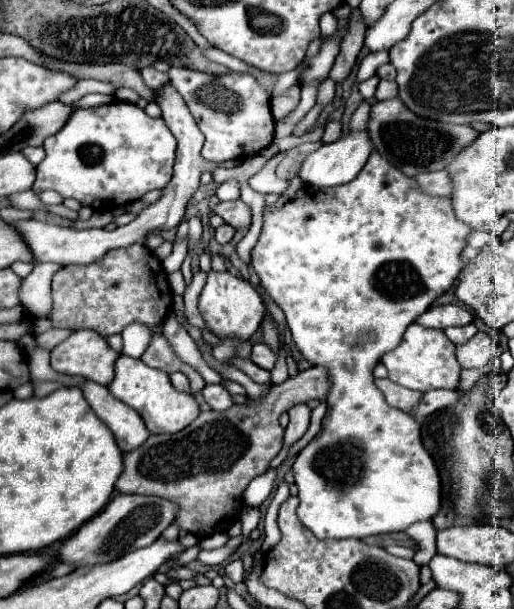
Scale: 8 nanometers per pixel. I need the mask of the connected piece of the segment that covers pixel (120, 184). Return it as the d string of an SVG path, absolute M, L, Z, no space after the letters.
M129 102L75 110L65 126L45 140L43 148L47 156L37 166L33 190L55 190L93 210L117 208L155 188L165 188L175 160L175 136L163 118L151 118Z

